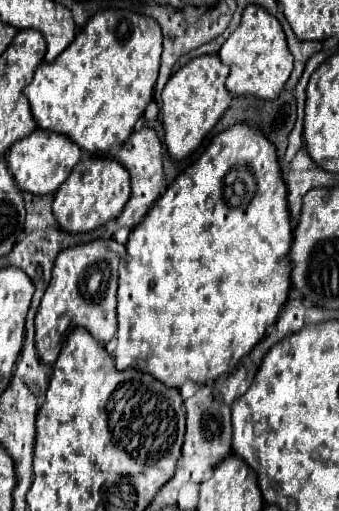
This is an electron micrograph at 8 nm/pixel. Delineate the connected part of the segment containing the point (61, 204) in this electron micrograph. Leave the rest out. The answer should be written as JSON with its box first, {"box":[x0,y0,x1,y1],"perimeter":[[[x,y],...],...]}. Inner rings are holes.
{"box":[52,156,130,232],"perimeter":[[[86,156],[74,166],[70,178],[54,194],[52,212],[60,228],[66,232],[90,232],[108,220],[114,220],[130,198],[130,174],[112,158]]]}

